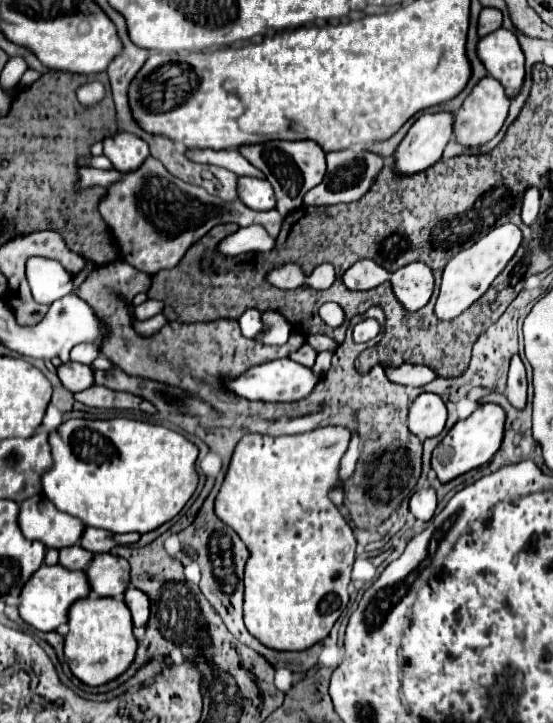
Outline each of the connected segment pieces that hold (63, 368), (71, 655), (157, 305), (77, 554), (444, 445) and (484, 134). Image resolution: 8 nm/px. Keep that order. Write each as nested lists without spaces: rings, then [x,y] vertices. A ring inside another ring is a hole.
[[[72,361],[62,363],[60,367],[56,367],[56,373],[58,373],[58,379],[62,381],[62,385],[72,393],[84,391],[94,383],[92,367],[82,365],[82,363],[72,363]]]
[[[84,597],[72,603],[68,611],[68,633],[64,655],[70,671],[86,685],[102,685],[128,669],[136,653],[136,637],[126,603],[114,597]]]
[[[148,299],[148,301],[144,301],[142,305],[138,305],[138,307],[134,309],[134,317],[140,319],[140,321],[150,319],[150,317],[162,313],[162,307],[164,307],[164,303],[160,303],[160,301],[156,301],[156,299]]]
[[[80,545],[62,547],[60,551],[60,565],[66,569],[84,569],[88,565],[88,559],[92,559],[90,551],[84,551]]]
[[[492,403],[480,405],[468,419],[458,421],[432,453],[432,469],[436,471],[438,479],[442,483],[448,483],[458,475],[464,475],[466,471],[488,463],[502,443],[502,431],[504,431],[504,411],[500,405]]]
[[[484,77],[472,89],[472,93],[466,97],[460,111],[454,115],[452,141],[456,141],[462,147],[480,147],[480,145],[492,141],[508,117],[508,107],[510,107],[510,99],[506,97],[504,87],[500,87],[500,83],[496,83],[496,79]]]

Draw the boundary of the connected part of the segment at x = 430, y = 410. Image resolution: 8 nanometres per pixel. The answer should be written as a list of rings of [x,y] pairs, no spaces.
[[[420,393],[408,413],[408,429],[420,439],[436,437],[446,425],[446,405],[436,393]]]

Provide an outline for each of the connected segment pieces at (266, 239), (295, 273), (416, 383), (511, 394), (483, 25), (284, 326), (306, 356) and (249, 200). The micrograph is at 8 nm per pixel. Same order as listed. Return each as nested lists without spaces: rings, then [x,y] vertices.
[[[250,225],[250,227],[240,227],[236,233],[224,237],[216,251],[224,257],[236,257],[240,253],[248,251],[270,251],[274,247],[274,239],[266,233],[262,225]]]
[[[282,265],[270,271],[270,283],[280,289],[296,289],[306,283],[306,277],[298,265]]]
[[[404,363],[400,367],[384,367],[386,375],[390,381],[400,383],[400,385],[410,385],[410,387],[424,387],[426,383],[434,381],[438,375],[426,365],[410,365]]]
[[[514,355],[512,361],[510,361],[506,397],[508,397],[508,401],[510,401],[516,409],[524,409],[524,407],[526,407],[526,399],[528,399],[526,369],[524,369],[524,363],[522,363],[522,359],[520,359],[518,355]]]
[[[484,7],[480,13],[480,21],[478,21],[478,35],[486,37],[500,27],[502,27],[502,11],[494,7]]]
[[[262,311],[262,321],[264,321],[264,325],[268,325],[268,329],[260,337],[256,337],[258,343],[262,343],[262,345],[284,345],[288,341],[292,325],[284,319],[282,313]]]
[[[304,343],[294,355],[292,355],[292,359],[294,361],[298,361],[298,363],[304,363],[306,367],[312,368],[315,363],[316,357],[318,353],[308,345],[308,343]]]
[[[238,177],[238,199],[244,201],[250,209],[266,211],[276,207],[274,191],[268,181],[264,179],[254,179],[254,177]]]

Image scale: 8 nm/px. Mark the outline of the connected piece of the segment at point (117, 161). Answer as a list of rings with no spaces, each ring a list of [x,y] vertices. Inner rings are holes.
[[[118,131],[104,141],[104,155],[112,161],[116,171],[132,171],[150,155],[148,143],[134,133]]]

